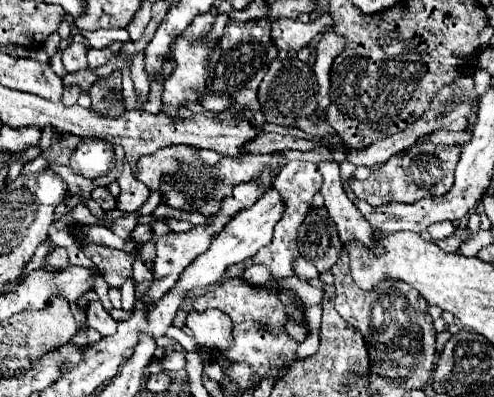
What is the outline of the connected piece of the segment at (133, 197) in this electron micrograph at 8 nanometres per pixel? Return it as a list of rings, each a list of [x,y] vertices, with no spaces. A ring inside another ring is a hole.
[[[125,163],[125,169],[121,171],[119,185],[121,185],[121,193],[117,197],[117,209],[127,211],[127,213],[132,213],[135,209],[141,209],[141,205],[149,197],[149,189],[147,189],[147,185],[143,185],[141,181],[137,181],[133,177],[131,167],[127,163]]]

